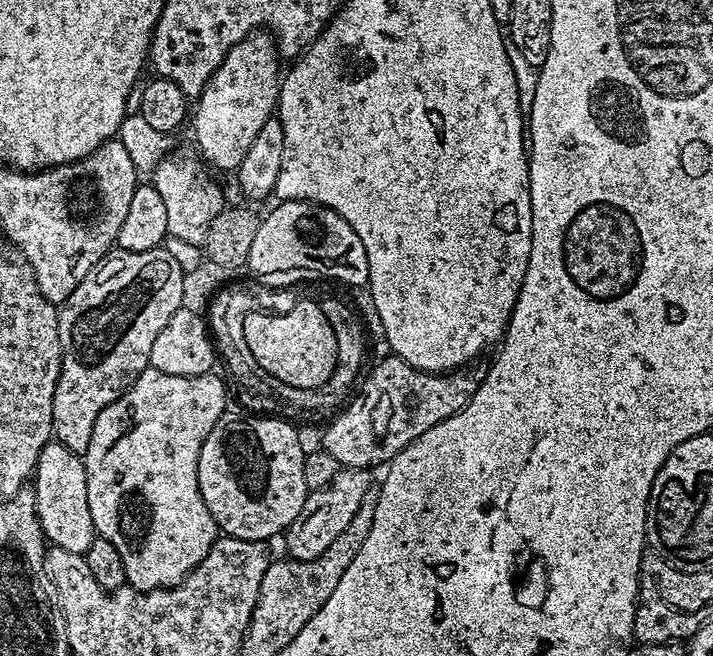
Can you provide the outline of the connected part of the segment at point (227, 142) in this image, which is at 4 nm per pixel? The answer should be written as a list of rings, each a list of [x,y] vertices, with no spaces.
[[[256,30],[229,50],[226,58],[222,58],[222,66],[218,66],[210,82],[206,82],[195,101],[190,128],[192,124],[196,131],[199,155],[213,169],[236,169],[242,158],[246,158],[246,150],[250,150],[250,142],[254,142],[258,130],[262,130],[266,121],[273,119],[280,99],[280,63],[282,57],[272,33]]]

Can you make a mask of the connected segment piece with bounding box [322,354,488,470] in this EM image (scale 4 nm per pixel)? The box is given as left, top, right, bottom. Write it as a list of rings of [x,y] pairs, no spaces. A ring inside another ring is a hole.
[[[398,355],[388,357],[359,385],[356,408],[337,411],[332,425],[324,432],[323,451],[334,454],[346,468],[375,469],[375,464],[387,465],[410,442],[414,442],[430,426],[438,426],[446,418],[458,414],[474,398],[480,381],[486,378],[487,367],[465,366],[451,372],[423,372],[410,366]]]

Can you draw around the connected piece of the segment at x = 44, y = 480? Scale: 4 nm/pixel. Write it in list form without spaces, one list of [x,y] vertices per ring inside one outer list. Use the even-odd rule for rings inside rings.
[[[49,442],[40,451],[34,473],[36,513],[47,543],[67,552],[87,553],[96,539],[96,527],[90,514],[90,502],[86,496],[86,470],[77,453],[59,442]]]

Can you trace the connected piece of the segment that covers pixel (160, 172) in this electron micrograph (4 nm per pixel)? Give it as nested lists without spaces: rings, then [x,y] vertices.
[[[174,150],[156,164],[150,182],[158,190],[162,202],[166,205],[167,232],[171,239],[176,238],[180,242],[196,244],[196,246],[203,245],[210,222],[226,207],[224,194],[211,174],[213,175],[209,167],[194,152],[192,154],[186,150],[182,152]]]

